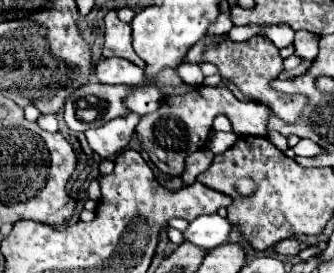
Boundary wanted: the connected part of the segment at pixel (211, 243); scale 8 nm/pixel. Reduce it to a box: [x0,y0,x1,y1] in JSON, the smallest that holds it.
[184,214,232,250]

